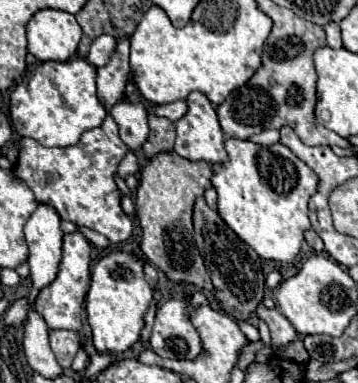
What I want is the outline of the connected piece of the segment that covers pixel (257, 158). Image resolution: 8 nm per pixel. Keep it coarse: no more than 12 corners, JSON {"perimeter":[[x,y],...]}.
{"perimeter":[[227,139],[219,215],[291,263],[319,181],[285,145]]}

